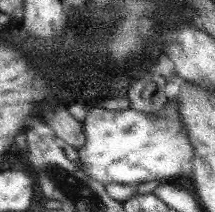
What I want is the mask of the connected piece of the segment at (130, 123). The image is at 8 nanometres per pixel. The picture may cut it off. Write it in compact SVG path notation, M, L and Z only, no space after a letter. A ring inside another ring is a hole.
M168 98L164 108L156 114L144 114L132 108L126 110L109 110L103 107L92 107L82 123L86 143L78 150L82 162L82 172L100 184L128 184L138 186L150 180L173 179L185 172L190 174L190 164L194 159L194 148L188 139L188 130L184 128L178 112L178 98Z

